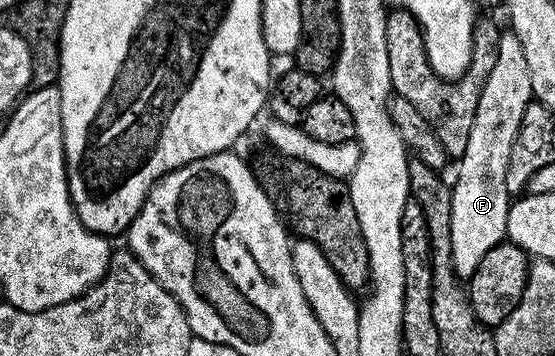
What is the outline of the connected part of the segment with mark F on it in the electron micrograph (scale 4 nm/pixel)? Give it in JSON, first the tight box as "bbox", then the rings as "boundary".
{"bbox":[450,30,533,278],"boundary":[[[511,30],[501,31],[498,58],[494,58],[494,67],[482,86],[474,114],[474,126],[470,126],[466,150],[458,158],[460,169],[456,172],[456,181],[453,179],[450,184],[452,261],[457,276],[461,278],[472,277],[474,270],[478,270],[478,262],[482,262],[491,248],[505,239],[510,203],[510,193],[506,190],[510,150],[522,126],[522,114],[526,114],[526,106],[533,100],[530,69],[526,63],[526,54],[522,54],[522,42],[518,42]]]}

